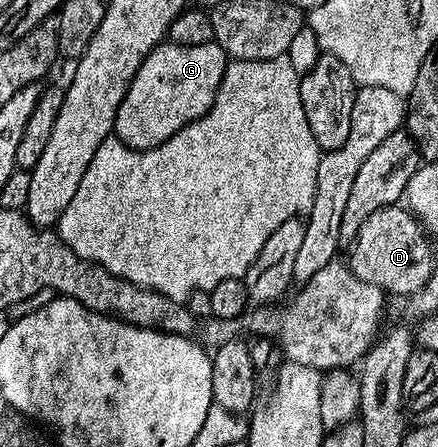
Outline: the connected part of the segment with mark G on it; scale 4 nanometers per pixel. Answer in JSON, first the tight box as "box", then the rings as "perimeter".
{"box":[115,40,229,151],"perimeter":[[[215,40],[202,43],[202,47],[182,47],[171,43],[157,45],[132,76],[122,103],[116,108],[115,140],[137,151],[166,143],[166,139],[182,131],[182,127],[208,113],[229,64],[229,57]]]}

